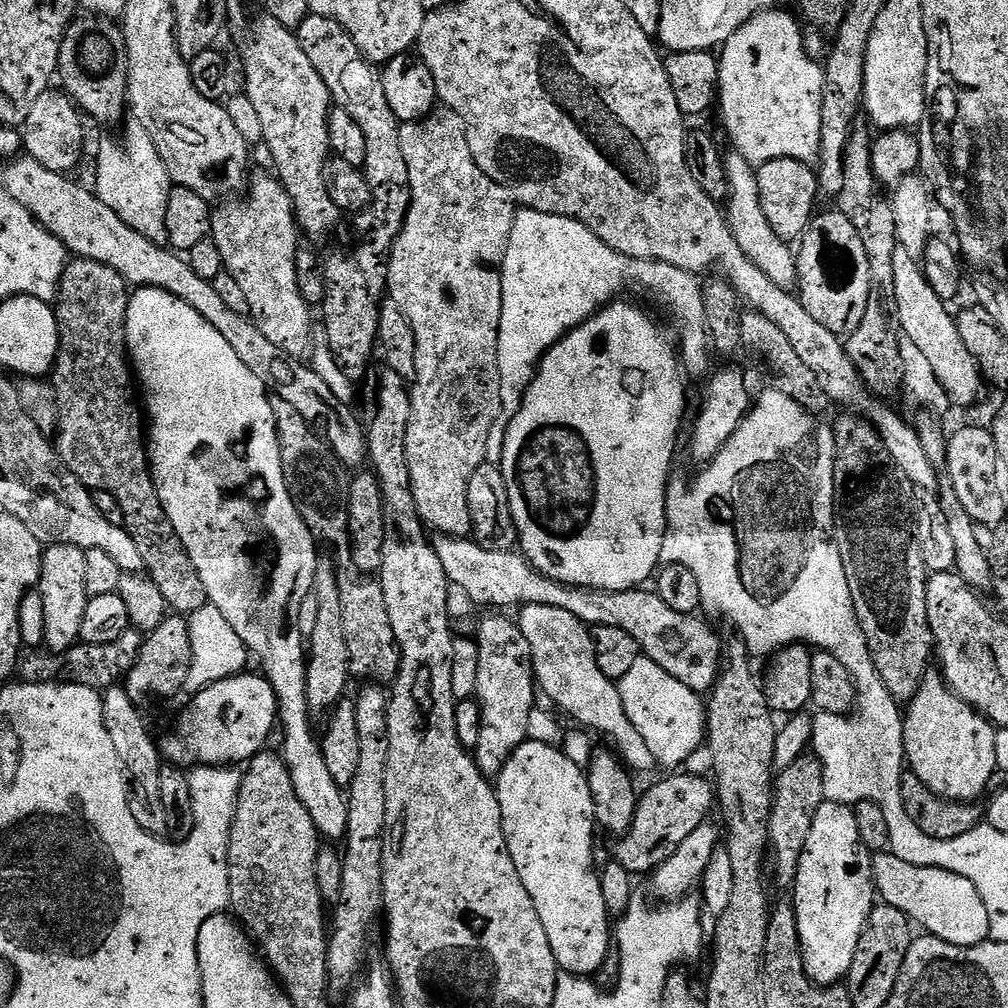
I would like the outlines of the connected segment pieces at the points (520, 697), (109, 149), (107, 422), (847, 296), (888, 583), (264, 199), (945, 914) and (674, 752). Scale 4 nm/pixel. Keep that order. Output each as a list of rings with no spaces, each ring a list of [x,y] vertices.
[[[488,614],[476,628],[474,639],[478,646],[478,682],[475,699],[480,705],[482,726],[478,730],[478,746],[474,759],[478,770],[489,778],[499,777],[506,762],[528,740],[530,718],[537,711],[538,685],[532,669],[530,644],[522,634],[519,623],[508,614]]]
[[[129,119],[125,126],[121,145],[110,138],[100,144],[94,191],[99,200],[128,226],[152,243],[165,247],[168,242],[166,202],[169,201],[169,194],[174,187],[172,178],[145,127],[134,119]]]
[[[76,258],[65,267],[54,301],[60,331],[60,349],[50,373],[50,383],[56,390],[60,411],[60,427],[54,447],[60,453],[65,469],[77,476],[85,488],[114,494],[114,498],[118,498],[118,506],[122,506],[124,515],[122,527],[130,534],[130,538],[134,538],[134,546],[138,546],[138,554],[148,579],[158,586],[158,590],[162,590],[162,598],[166,598],[173,613],[191,614],[209,604],[208,595],[206,586],[202,586],[202,578],[198,578],[198,570],[194,570],[194,562],[190,562],[190,554],[176,536],[152,481],[146,447],[146,420],[141,405],[140,408],[136,405],[138,388],[134,383],[128,355],[126,314],[129,299],[130,285],[122,278],[122,274],[110,270],[110,266]]]
[[[838,210],[822,212],[813,215],[812,223],[798,242],[798,299],[814,322],[822,322],[822,326],[826,326],[826,330],[835,336],[847,338],[858,322],[862,322],[862,314],[866,314],[866,298],[870,294],[870,262],[866,258],[862,238],[858,238],[858,230],[854,230],[850,218]]]
[[[855,414],[840,415],[844,416],[838,417],[836,424],[834,423],[836,434],[836,465],[834,466],[834,510],[836,511],[836,518],[834,527],[836,529],[838,554],[842,554],[842,570],[846,570],[846,582],[850,586],[850,598],[854,606],[856,625],[860,627],[862,634],[866,638],[866,646],[872,655],[878,678],[882,678],[882,686],[886,686],[886,690],[890,690],[890,694],[897,702],[907,702],[912,699],[914,694],[918,694],[920,683],[924,681],[924,677],[929,675],[930,672],[928,663],[931,660],[933,663],[934,660],[934,641],[932,631],[928,625],[928,603],[926,602],[926,586],[928,585],[930,573],[928,567],[922,562],[920,543],[916,540],[917,525],[914,523],[914,489],[912,483],[894,466],[886,446],[881,442],[880,436],[876,432],[876,427],[862,416]]]
[[[275,175],[269,176],[256,176],[251,177],[250,183],[246,188],[246,197],[248,201],[245,204],[232,204],[236,202],[224,202],[213,211],[212,214],[212,235],[211,239],[218,246],[218,251],[222,253],[222,262],[224,263],[224,270],[228,272],[233,278],[234,282],[238,282],[238,286],[242,289],[246,303],[250,305],[248,316],[258,326],[258,330],[262,330],[262,334],[269,342],[274,342],[274,346],[278,346],[278,350],[282,350],[285,356],[293,358],[304,358],[311,353],[314,347],[314,339],[312,340],[312,312],[313,309],[302,298],[302,290],[298,290],[298,282],[296,281],[296,253],[302,244],[302,236],[298,231],[296,222],[296,212],[292,208],[292,199],[286,194],[284,185],[280,183]]]
[[[885,850],[872,858],[872,880],[879,899],[906,913],[929,935],[954,946],[969,948],[989,939],[989,914],[977,887],[968,878],[938,867],[913,866]]]
[[[640,655],[638,662],[630,666],[630,674],[618,681],[618,687],[622,702],[626,706],[626,714],[630,722],[634,722],[634,730],[638,730],[642,742],[650,746],[650,754],[654,754],[657,765],[664,767],[665,764],[668,770],[679,769],[696,750],[706,744],[705,701],[697,693],[682,686],[678,678],[670,678],[670,674],[666,674],[666,670],[662,670],[662,666],[658,666],[658,662],[654,662],[649,656]]]

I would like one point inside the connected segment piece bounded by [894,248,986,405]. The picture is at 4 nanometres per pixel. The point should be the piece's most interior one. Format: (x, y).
(924, 319)

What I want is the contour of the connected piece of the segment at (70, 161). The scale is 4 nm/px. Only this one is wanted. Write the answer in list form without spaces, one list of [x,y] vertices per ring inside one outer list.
[[[49,90],[34,102],[30,118],[26,118],[22,129],[22,148],[27,155],[34,157],[46,170],[51,172],[75,173],[80,159],[84,156],[84,124],[82,113],[76,101],[63,90]]]

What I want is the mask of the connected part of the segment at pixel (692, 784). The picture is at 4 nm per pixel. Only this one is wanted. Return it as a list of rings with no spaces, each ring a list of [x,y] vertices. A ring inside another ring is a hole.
[[[668,774],[661,784],[656,784],[648,793],[641,795],[636,802],[636,813],[630,830],[615,841],[615,863],[626,872],[651,874],[666,858],[698,830],[714,812],[714,788],[705,777],[687,774]],[[680,775],[680,776],[676,776]]]

